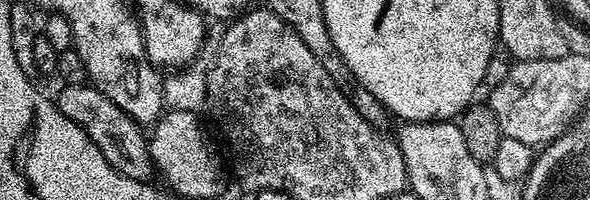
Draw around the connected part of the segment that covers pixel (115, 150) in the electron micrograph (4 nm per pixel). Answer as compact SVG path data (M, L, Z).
M83 83L70 84L59 92L54 106L60 115L81 127L88 139L102 151L105 164L111 166L113 171L124 174L128 180L149 181L154 169L145 131L101 91L89 83Z

